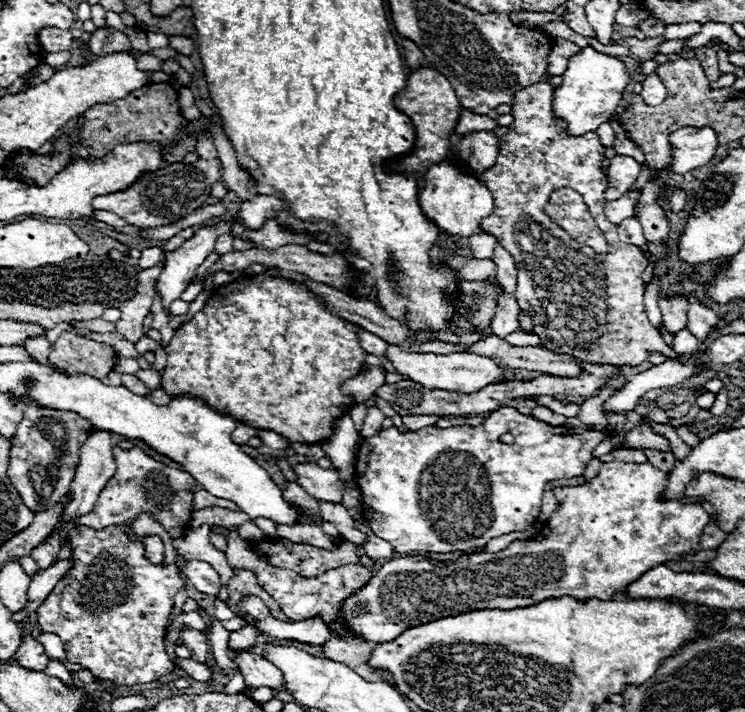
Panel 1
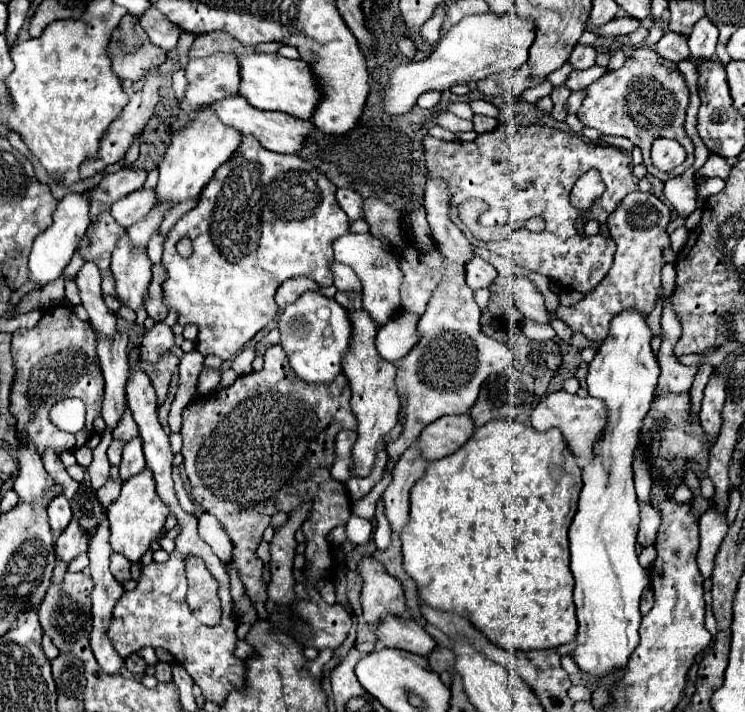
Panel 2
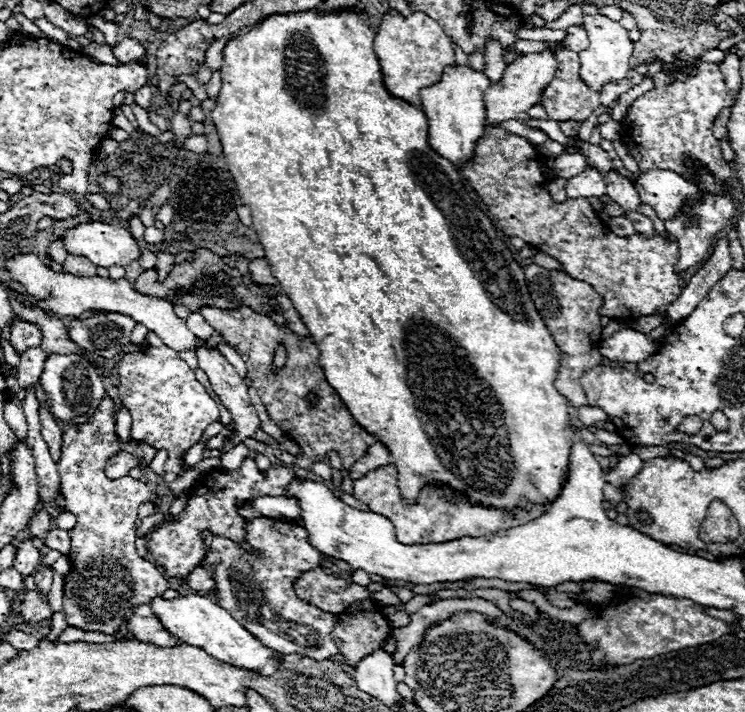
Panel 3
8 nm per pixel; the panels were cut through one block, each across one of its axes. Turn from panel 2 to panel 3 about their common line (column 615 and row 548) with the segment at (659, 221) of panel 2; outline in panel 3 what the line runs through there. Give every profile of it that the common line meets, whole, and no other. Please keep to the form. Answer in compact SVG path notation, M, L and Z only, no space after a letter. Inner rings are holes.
M252 518L248 520L246 528L246 540L262 552L258 558L244 552L228 538L218 538L204 532L210 550L202 568L208 570L208 574L216 580L214 594L220 608L226 608L230 616L244 624L244 628L252 632L252 636L256 636L266 648L280 654L302 654L314 660L336 656L338 648L332 640L336 616L300 600L294 592L296 578L300 578L304 572L320 568L326 562L334 564L334 560L308 542L308 532L298 522Z

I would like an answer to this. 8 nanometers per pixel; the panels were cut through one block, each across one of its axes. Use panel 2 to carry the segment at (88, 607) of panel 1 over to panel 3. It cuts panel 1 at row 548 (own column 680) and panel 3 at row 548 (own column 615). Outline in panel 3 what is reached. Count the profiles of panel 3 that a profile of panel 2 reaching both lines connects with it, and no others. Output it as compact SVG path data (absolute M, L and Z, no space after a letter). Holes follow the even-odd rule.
M106 394L96 412L84 424L64 424L62 458L58 472L62 480L64 510L76 516L76 526L70 530L70 562L72 576L64 584L64 612L68 626L86 632L114 634L120 624L134 612L138 604L148 604L152 598L168 590L166 578L158 568L140 558L134 548L138 506L148 502L152 492L148 484L130 476L110 480L104 472L108 458L120 452L116 438L114 400Z

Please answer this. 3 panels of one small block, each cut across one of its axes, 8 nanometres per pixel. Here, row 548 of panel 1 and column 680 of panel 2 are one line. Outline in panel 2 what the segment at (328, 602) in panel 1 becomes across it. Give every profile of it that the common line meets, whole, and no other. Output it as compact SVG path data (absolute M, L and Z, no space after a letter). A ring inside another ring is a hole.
M676 228L674 232L672 232L672 236L670 236L670 242L672 242L672 250L674 252L680 252L682 250L682 246L686 244L686 240L688 240L688 228Z

